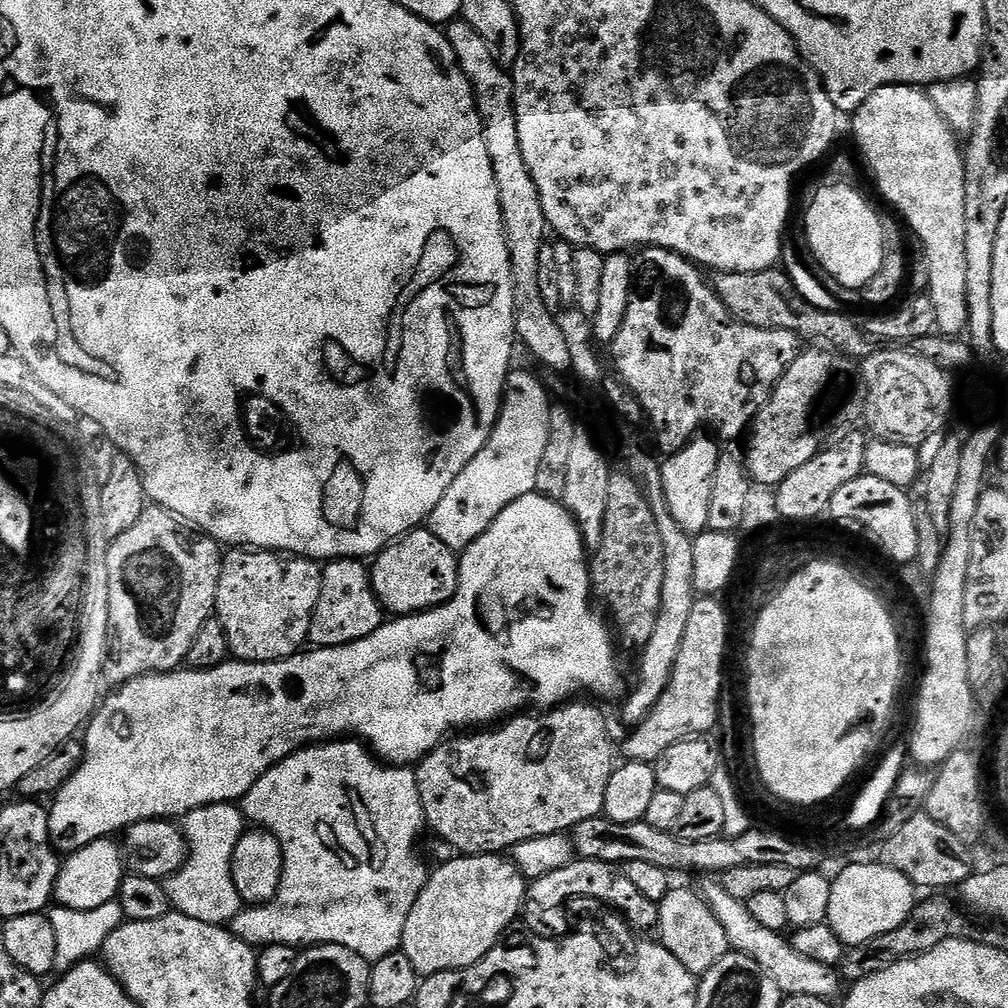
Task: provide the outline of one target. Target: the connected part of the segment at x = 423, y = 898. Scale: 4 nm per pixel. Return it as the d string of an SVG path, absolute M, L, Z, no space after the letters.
M460 854L455 858L457 860L446 861L437 872L435 869L429 875L422 894L418 894L406 918L406 930L402 930L400 948L406 954L406 958L410 958L414 970L422 978L477 964L491 948L501 943L503 936L500 935L515 922L520 907L525 907L526 904L526 881L511 859L500 854L486 856Z

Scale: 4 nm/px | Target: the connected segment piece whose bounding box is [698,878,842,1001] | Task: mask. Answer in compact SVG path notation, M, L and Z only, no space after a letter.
M715 879L705 880L708 881L699 886L698 892L725 930L729 949L754 958L754 962L758 962L758 966L762 966L762 970L766 970L766 974L774 978L774 983L778 985L781 994L785 997L809 995L810 998L825 1001L831 1001L832 996L841 995L842 977L836 968L826 966L822 962L813 962L811 958L798 954L798 950L794 950L791 939L787 935L770 930L762 926L762 922L756 921L745 901L730 898L730 894L726 894L726 890Z

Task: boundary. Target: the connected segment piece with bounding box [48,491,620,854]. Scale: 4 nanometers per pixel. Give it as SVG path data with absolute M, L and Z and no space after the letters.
M535 491L526 494L522 498L518 498L518 502L510 502L510 506L506 506L506 510L502 510L502 514L498 514L498 518L494 518L492 525L490 525L489 528L487 528L470 547L459 553L458 559L460 561L460 584L456 587L454 598L450 598L446 604L439 604L437 608L429 608L427 612L416 612L413 616L397 616L389 619L387 622L381 624L378 630L374 630L374 634L370 634L358 642L350 642L346 646L334 646L333 648L312 648L311 650L301 651L299 654L294 656L287 656L285 660L275 660L274 662L266 662L265 664L249 664L246 660L232 658L223 664L214 666L213 668L202 668L199 670L173 670L170 672L161 672L159 674L149 674L134 678L130 682L121 684L115 690L112 690L112 693L105 698L104 705L93 714L92 721L88 724L88 729L85 730L84 736L82 735L84 757L78 766L78 770L72 775L70 782L66 782L66 786L62 786L59 792L56 793L54 799L51 801L50 807L48 808L50 838L52 839L52 845L55 846L56 851L61 854L76 852L95 840L104 837L115 837L117 834L123 833L131 824L137 824L143 820L182 818L188 812L192 811L192 809L201 808L207 804L226 804L239 801L250 790L250 786L254 786L254 782L258 782L258 778L262 778L262 774L266 774L266 770L270 770L278 762L282 762L290 753L296 752L299 748L303 748L309 744L327 742L337 738L355 738L367 745L367 747L371 749L371 751L375 753L383 763L389 766L412 766L423 760L428 753L434 751L435 748L437 748L445 739L446 734L455 733L457 730L476 730L481 726L488 726L493 722L503 721L505 718L511 717L513 714L523 713L525 709L527 709L524 708L527 704L533 704L533 706L536 707L533 709L536 710L551 710L559 705L569 703L573 698L583 697L580 696L583 692L593 692L596 696L612 696L619 690L620 672L616 669L616 648L612 645L612 636L614 640L614 632L610 627L609 621L605 619L603 615L600 617L599 614L592 609L592 604L594 605L594 593L592 590L592 577L590 575L590 556L586 551L584 536L580 533L580 527L576 525L576 520L568 512L568 509L564 507L561 501L552 500L549 496L542 496L539 492Z

